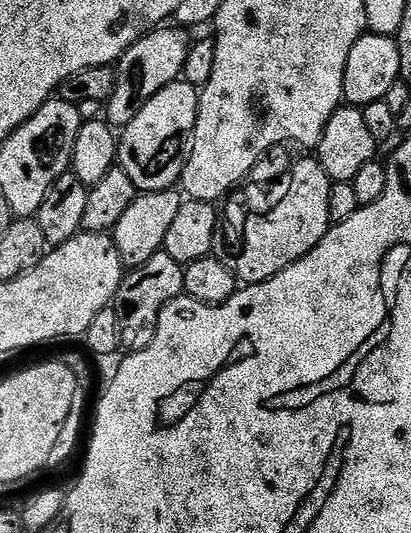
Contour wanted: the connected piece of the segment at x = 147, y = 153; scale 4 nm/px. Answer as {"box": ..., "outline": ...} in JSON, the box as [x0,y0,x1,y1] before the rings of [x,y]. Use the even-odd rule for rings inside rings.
{"box":[117,80,199,192],"outline":[[[179,80],[160,88],[140,112],[121,131],[118,138],[117,165],[128,172],[139,192],[169,190],[179,185],[186,166],[188,147],[198,119],[199,87]]]}

